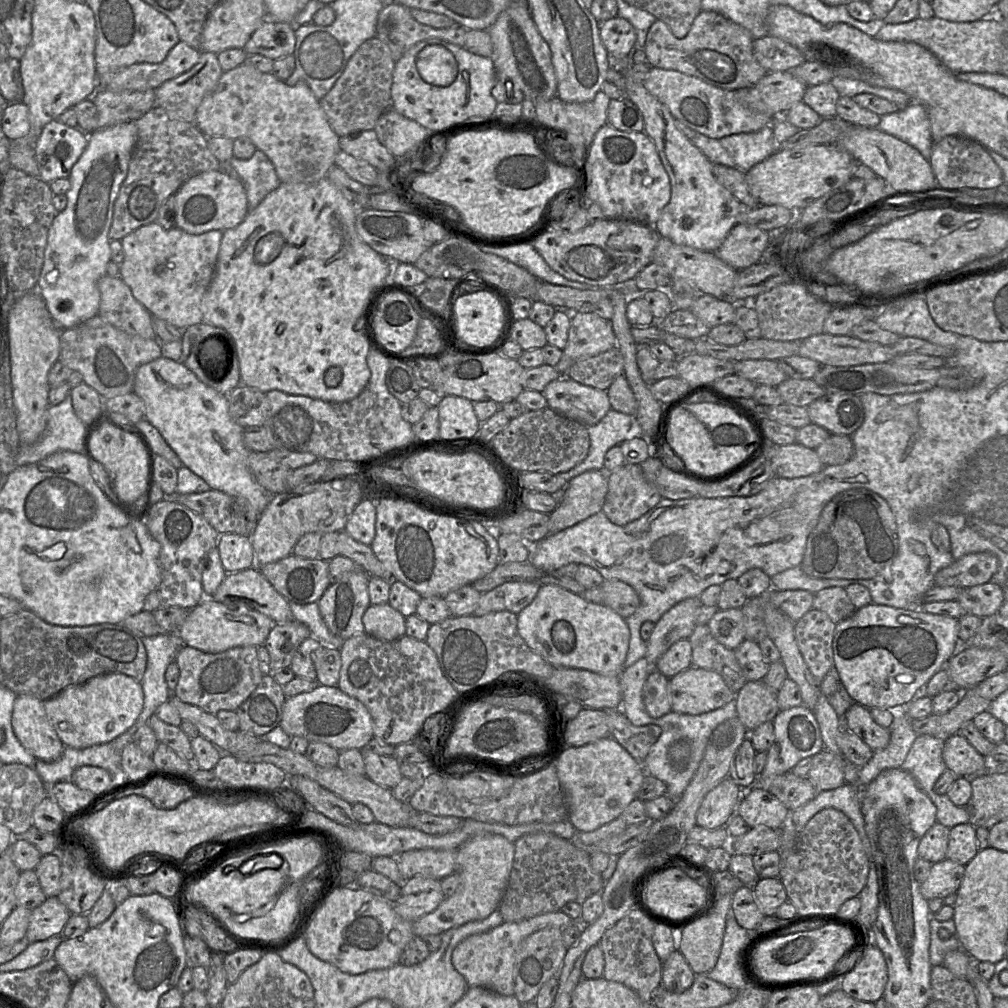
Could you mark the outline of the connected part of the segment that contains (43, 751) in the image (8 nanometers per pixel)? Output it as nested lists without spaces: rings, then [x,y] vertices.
[[[17,694],[11,724],[19,742],[36,759],[53,762],[62,755],[65,746],[46,716],[43,700]]]

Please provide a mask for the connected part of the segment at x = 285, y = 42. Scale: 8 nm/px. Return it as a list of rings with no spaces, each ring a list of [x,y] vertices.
[[[264,21],[252,34],[243,50],[249,55],[263,55],[272,60],[291,55],[296,44],[292,23]]]

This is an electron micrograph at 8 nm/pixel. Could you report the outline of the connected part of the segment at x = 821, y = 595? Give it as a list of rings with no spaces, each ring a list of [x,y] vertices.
[[[830,587],[817,592],[813,608],[827,614],[835,624],[848,618],[856,610],[843,587]]]

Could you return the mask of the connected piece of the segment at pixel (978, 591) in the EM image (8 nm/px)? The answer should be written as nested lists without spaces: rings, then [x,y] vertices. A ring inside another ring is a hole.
[[[989,581],[985,584],[963,588],[956,601],[967,611],[981,618],[996,614],[1004,600],[1000,586]]]

